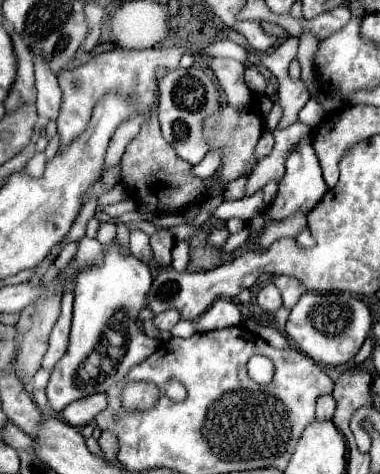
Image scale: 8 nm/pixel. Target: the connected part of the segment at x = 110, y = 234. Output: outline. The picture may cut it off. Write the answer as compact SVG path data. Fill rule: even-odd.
M102 222L100 230L98 230L98 242L106 248L108 244L112 244L116 240L116 224L114 222Z

